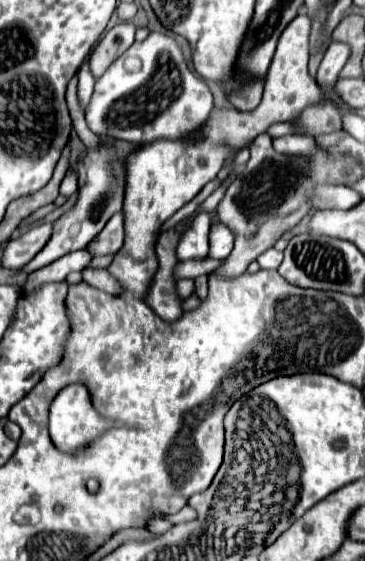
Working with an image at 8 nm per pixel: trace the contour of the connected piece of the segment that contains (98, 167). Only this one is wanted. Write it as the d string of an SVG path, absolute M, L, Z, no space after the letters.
M107 139L105 147L101 147L95 153L89 153L85 161L81 161L79 165L73 165L73 171L79 179L79 201L75 205L73 211L69 211L67 215L63 215L59 221L55 221L53 225L53 235L47 241L47 245L43 247L43 251L39 251L33 261L29 261L25 267L21 267L21 273L29 275L31 271L37 271L53 261L57 261L59 257L83 249L91 239L95 239L99 235L99 231L105 227L105 223L109 221L109 217L117 211L121 211L123 207L123 193L125 193L125 169L123 169L123 157L129 155L135 147L135 143L127 143L127 141L113 141Z

